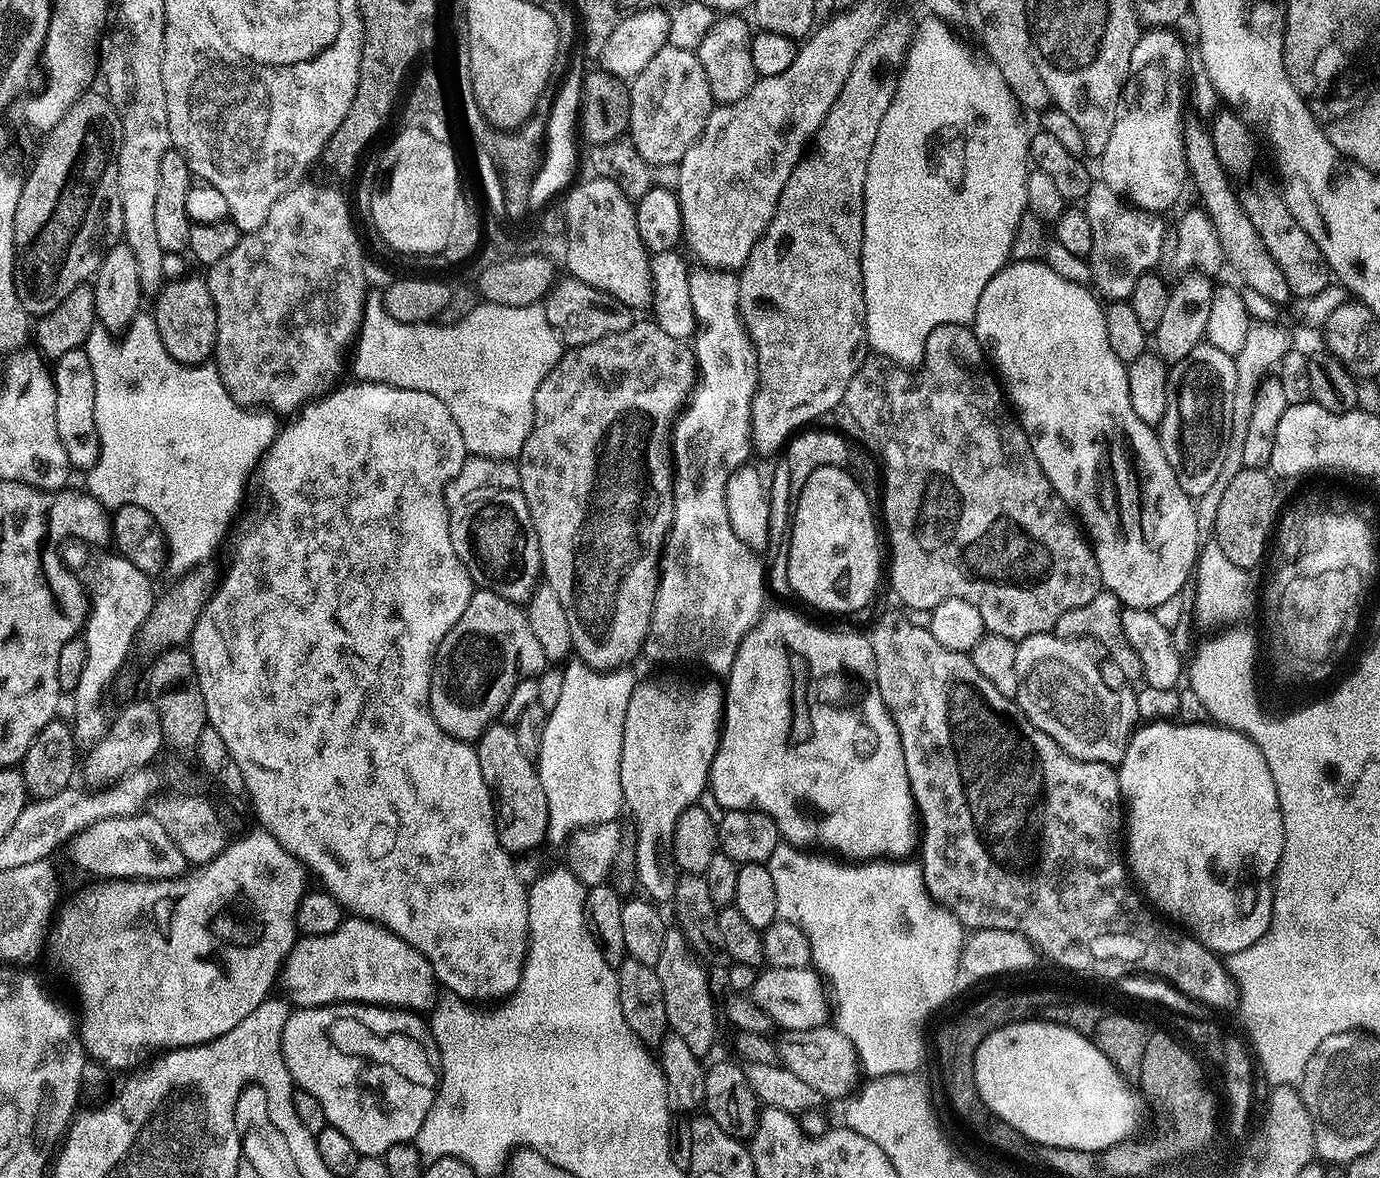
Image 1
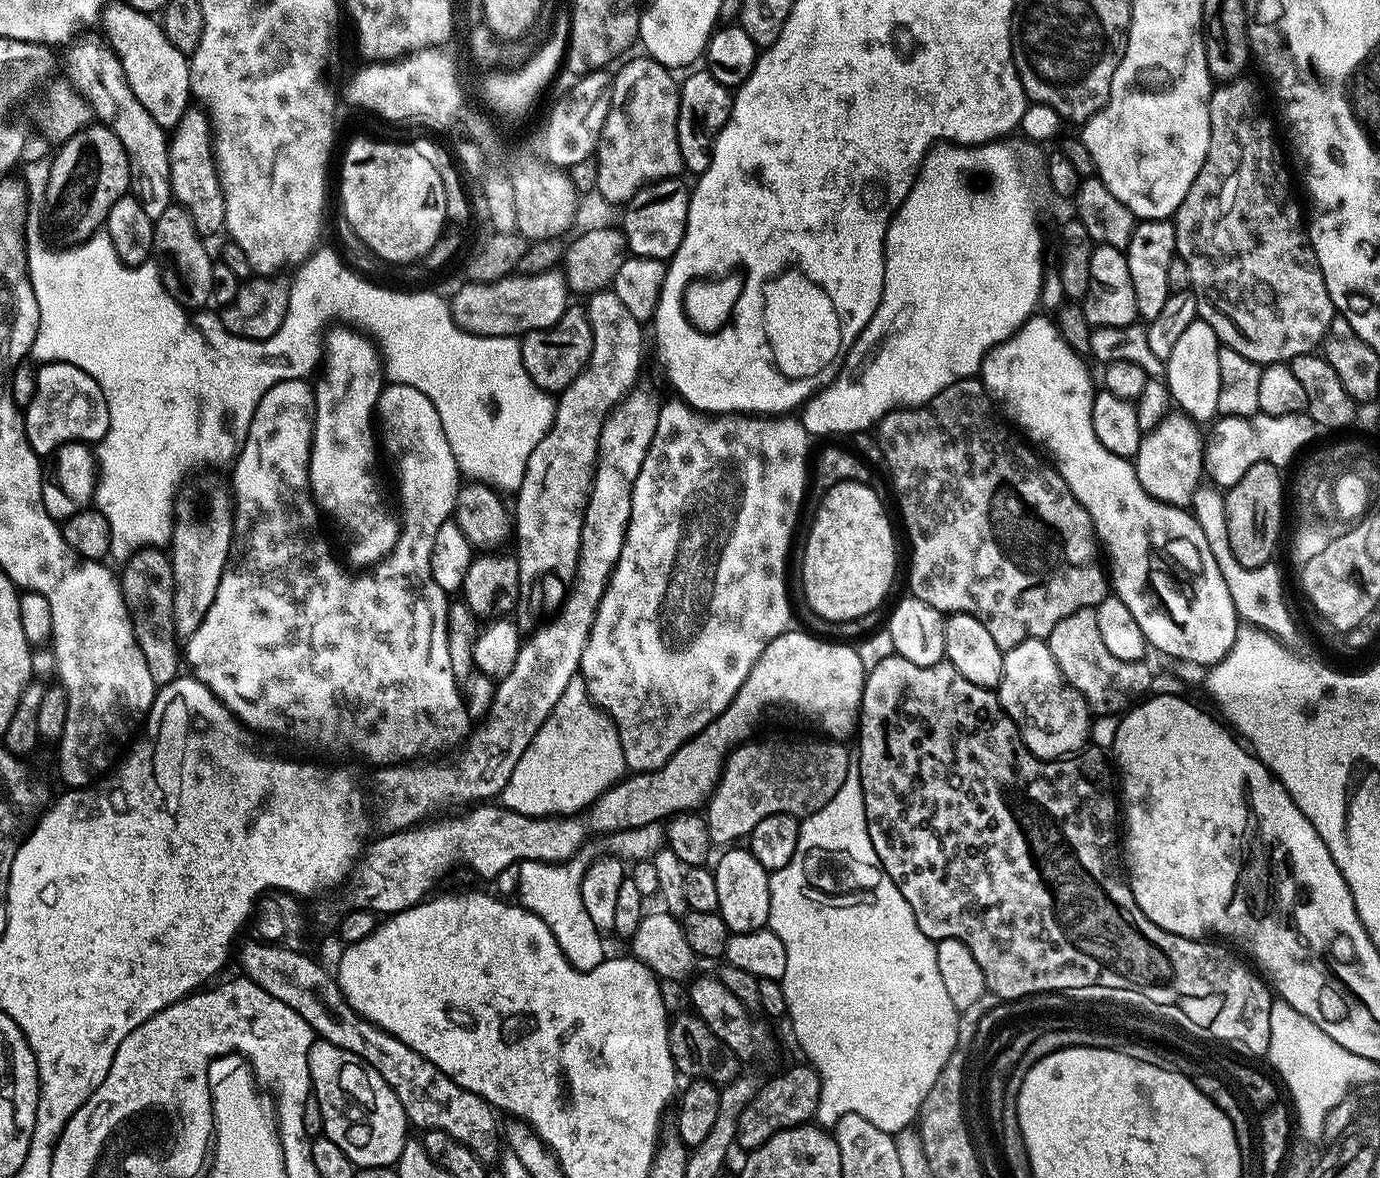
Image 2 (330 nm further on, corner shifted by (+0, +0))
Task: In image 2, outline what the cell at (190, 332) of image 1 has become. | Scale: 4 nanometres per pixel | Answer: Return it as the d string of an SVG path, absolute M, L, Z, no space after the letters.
M169 205L158 219L153 221L152 253L156 270L160 273L161 287L186 310L203 309L209 300L213 257L208 254L203 244L205 243L194 230L193 220L180 205Z

